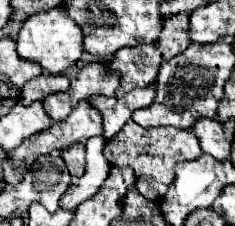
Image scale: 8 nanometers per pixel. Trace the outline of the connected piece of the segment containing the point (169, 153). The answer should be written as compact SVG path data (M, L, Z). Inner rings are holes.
M129 120L120 129L120 147L118 147L118 133L106 141L104 157L110 165L124 165L134 169L138 177L140 193L150 201L160 201L166 195L168 185L174 179L174 167L180 161L194 161L202 155L198 139L192 135L192 129L174 129L174 127L156 127L156 129L142 129L133 120ZM126 133L134 133L134 147L126 147Z

